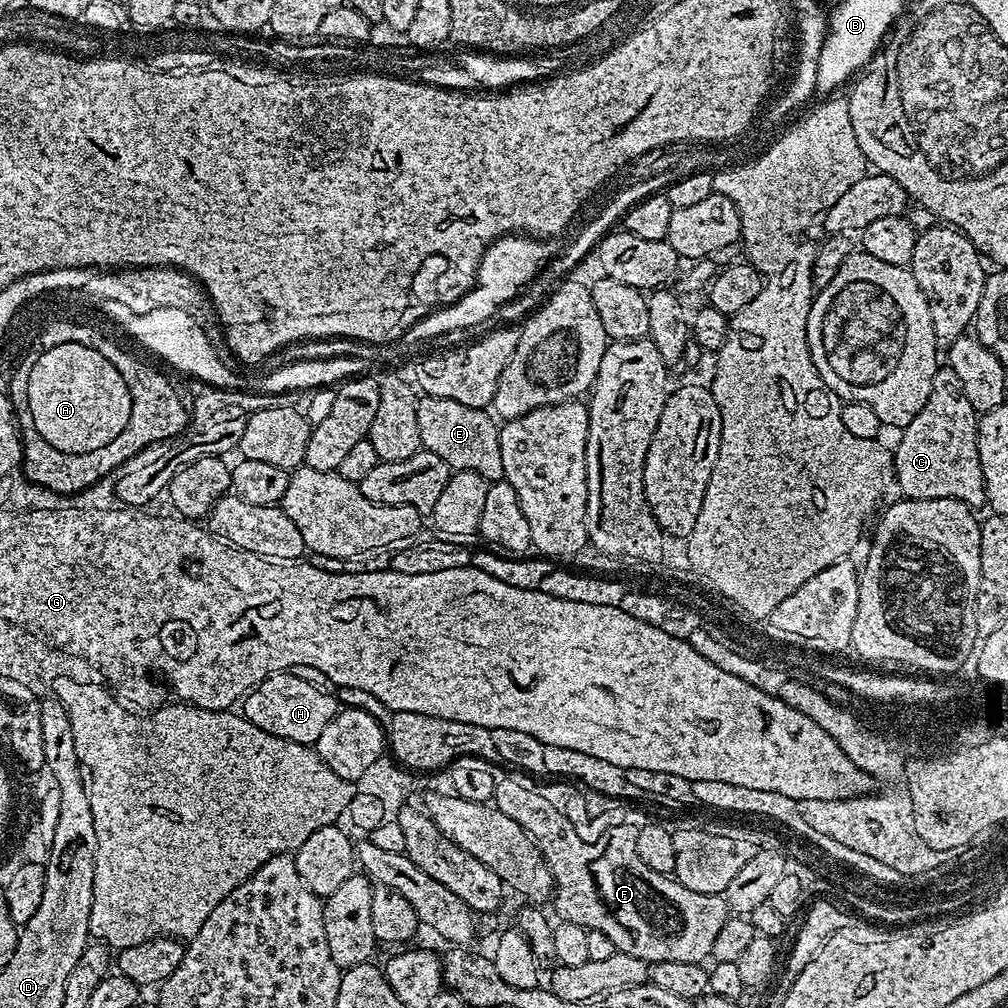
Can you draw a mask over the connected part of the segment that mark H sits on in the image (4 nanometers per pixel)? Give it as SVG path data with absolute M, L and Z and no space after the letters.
M292 670L270 674L262 683L256 685L242 701L242 714L258 730L266 730L266 734L274 734L283 740L298 742L309 746L330 726L336 717L338 705L328 692L323 692L316 684L307 680L307 675L297 674Z

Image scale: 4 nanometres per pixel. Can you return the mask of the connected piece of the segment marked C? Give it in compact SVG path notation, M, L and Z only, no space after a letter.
M947 366L937 367L930 398L919 414L904 427L902 440L894 450L896 482L909 500L954 498L973 510L985 507L982 462L978 458L978 414L962 394L962 381Z

